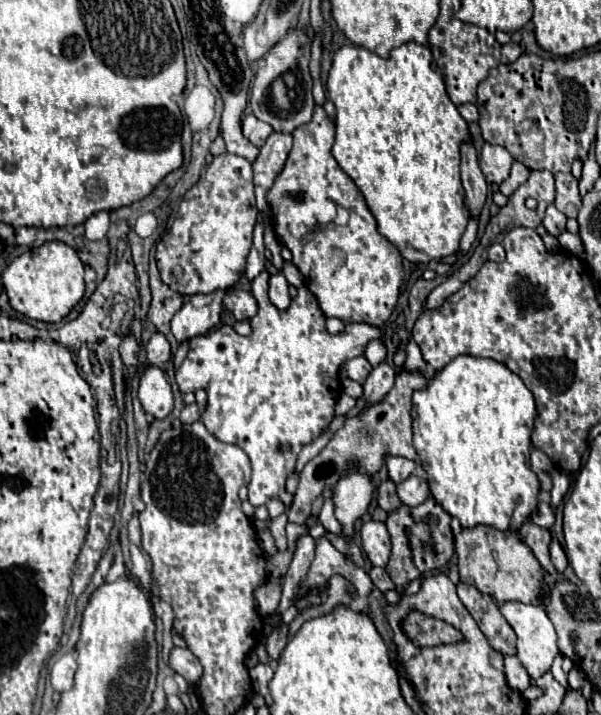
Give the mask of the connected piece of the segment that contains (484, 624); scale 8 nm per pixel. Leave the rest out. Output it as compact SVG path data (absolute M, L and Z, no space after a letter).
M460 582L456 585L456 589L459 599L463 601L463 605L469 609L469 613L477 621L489 645L501 655L515 655L517 649L515 649L513 629L505 621L505 617L499 613L493 597L477 591L473 585L467 585L467 583Z

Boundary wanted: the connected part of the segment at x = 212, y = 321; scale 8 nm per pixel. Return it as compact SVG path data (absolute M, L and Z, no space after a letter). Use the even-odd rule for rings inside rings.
M213 291L213 295L191 295L183 307L175 313L171 329L177 341L205 335L209 329L219 325L223 311L223 297L229 291Z

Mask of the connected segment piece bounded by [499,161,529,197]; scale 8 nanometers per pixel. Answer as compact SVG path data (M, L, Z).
M515 161L513 163L513 167L511 167L511 175L499 185L499 191L503 193L503 195L511 195L521 183L525 183L527 181L527 177L529 177L529 169L523 165L523 163L519 163L519 161Z

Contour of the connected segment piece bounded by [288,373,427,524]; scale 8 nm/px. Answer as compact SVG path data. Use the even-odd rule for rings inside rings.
M399 373L395 387L385 395L383 401L373 403L373 407L367 407L365 411L351 415L345 425L333 435L329 445L313 457L301 471L299 485L295 491L295 501L288 511L288 521L296 524L303 524L307 517L311 515L311 505L313 501L325 491L333 489L337 485L337 479L345 475L347 467L359 465L361 473L367 475L377 475L381 465L389 455L399 455L417 461L417 451L413 449L411 443L411 395L417 389L423 389L427 385L427 377L423 375L413 375L413 373Z

